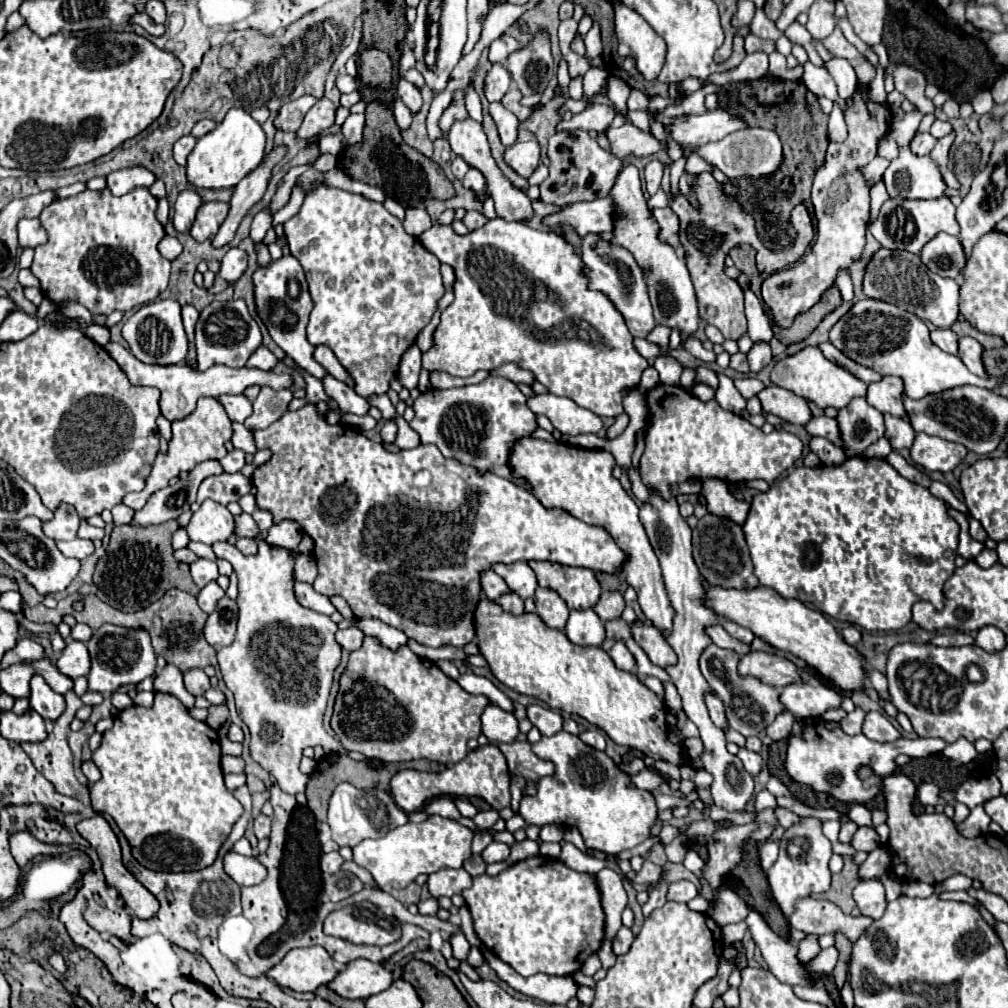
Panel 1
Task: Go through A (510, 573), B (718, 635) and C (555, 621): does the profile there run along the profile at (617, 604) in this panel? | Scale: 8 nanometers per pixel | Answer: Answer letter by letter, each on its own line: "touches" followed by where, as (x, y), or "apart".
A: apart
B: apart
C: apart

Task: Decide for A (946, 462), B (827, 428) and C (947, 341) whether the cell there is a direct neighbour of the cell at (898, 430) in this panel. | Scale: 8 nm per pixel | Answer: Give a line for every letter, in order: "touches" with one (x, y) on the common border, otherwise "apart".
A: touches (913, 440)
B: apart
C: apart

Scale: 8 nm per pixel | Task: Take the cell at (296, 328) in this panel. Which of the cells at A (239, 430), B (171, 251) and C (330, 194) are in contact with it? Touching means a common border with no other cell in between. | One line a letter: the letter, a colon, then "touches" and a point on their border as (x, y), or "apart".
A: apart
B: apart
C: touches (310, 296)

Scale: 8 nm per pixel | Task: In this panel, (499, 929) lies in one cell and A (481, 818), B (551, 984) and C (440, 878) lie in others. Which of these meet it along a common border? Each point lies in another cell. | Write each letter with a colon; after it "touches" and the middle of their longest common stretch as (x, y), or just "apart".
A: apart
B: touches (519, 972)
C: touches (470, 887)

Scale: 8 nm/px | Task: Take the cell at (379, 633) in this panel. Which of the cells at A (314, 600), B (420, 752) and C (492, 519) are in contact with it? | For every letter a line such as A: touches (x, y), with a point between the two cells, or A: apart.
A: apart
B: touches (384, 645)
C: touches (385, 623)

